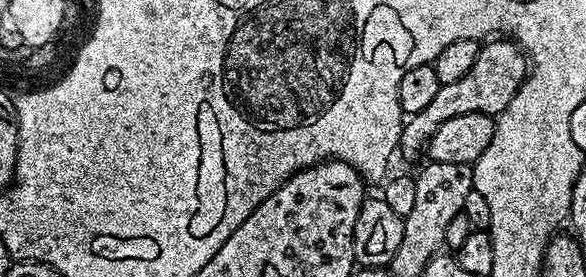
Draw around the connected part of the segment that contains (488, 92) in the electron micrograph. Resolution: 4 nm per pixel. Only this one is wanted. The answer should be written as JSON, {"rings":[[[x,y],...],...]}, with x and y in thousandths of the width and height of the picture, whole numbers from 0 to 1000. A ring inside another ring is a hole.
{"rings":[[[834,144],[823,162],[811,231],[804,231],[804,260],[790,274],[776,303],[753,307],[749,332],[742,332],[742,361],[722,390],[722,404],[696,415],[695,437],[684,462],[683,567],[705,570],[712,552],[724,545],[732,523],[735,491],[763,433],[775,419],[797,419],[797,404],[819,412],[855,412],[872,375],[882,343],[882,321],[896,289],[899,264],[899,213],[886,177],[882,155],[867,144]]]}

